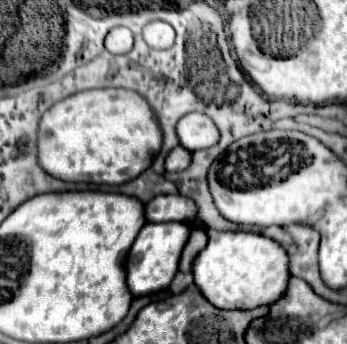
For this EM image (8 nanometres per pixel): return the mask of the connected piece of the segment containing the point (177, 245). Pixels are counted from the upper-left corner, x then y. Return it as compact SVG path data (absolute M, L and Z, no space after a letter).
M170 221L170 223L146 223L142 231L138 233L130 255L128 255L128 289L134 297L150 295L160 289L166 289L172 281L172 277L178 271L178 259L184 249L184 243L190 235L190 225L182 221Z

